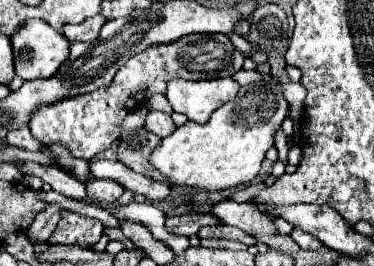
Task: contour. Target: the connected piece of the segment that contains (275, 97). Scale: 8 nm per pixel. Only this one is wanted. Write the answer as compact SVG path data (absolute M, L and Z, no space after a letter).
M273 81L249 83L239 89L239 93L233 101L219 107L205 125L187 121L183 127L177 127L177 131L171 133L169 137L165 137L161 141L161 147L153 151L151 163L165 177L169 177L171 185L189 185L199 191L201 189L221 191L221 189L229 189L229 187L237 187L237 185L247 185L251 179L257 177L257 173L261 169L261 161L265 159L265 153L275 145L273 135L279 131L287 113L289 113L289 103L287 103L279 83L273 83Z

